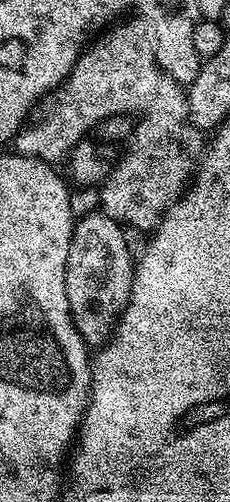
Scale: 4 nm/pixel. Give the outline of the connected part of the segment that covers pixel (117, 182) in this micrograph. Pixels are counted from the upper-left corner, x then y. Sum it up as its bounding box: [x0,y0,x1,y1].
[16,16,204,232]

